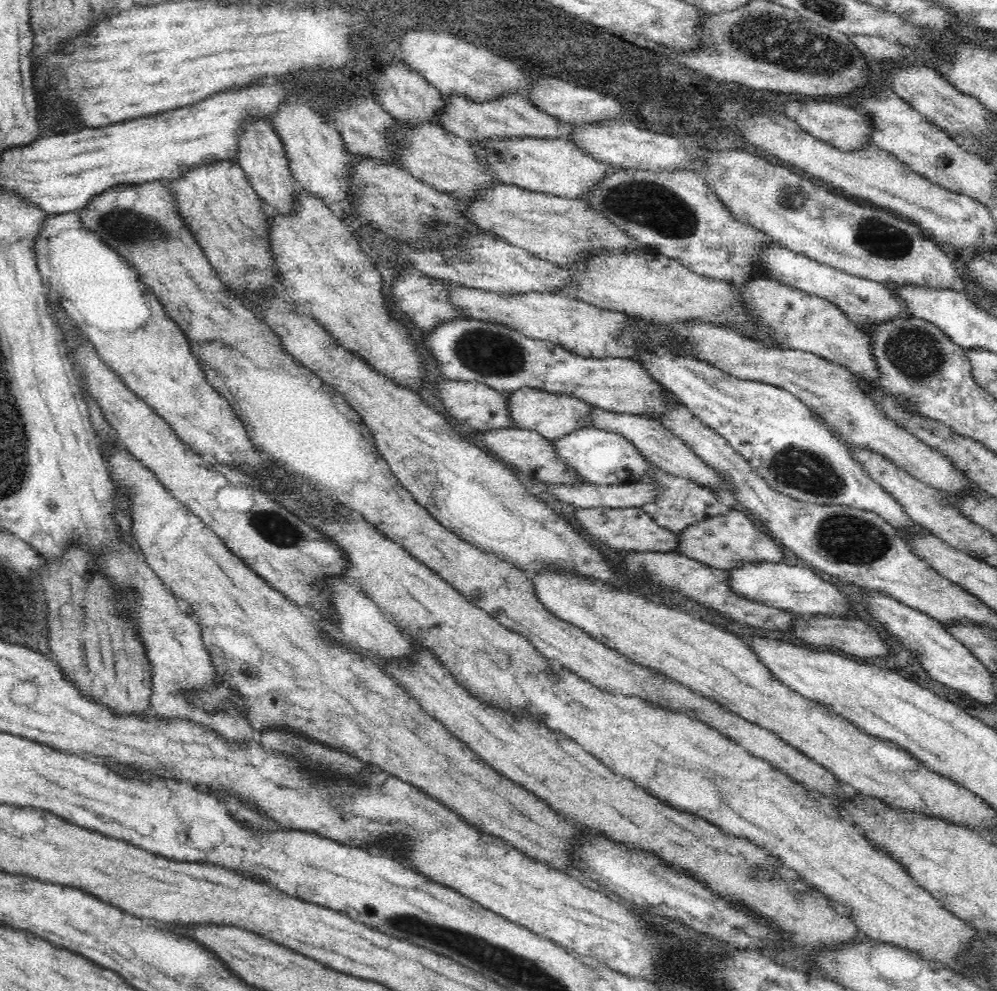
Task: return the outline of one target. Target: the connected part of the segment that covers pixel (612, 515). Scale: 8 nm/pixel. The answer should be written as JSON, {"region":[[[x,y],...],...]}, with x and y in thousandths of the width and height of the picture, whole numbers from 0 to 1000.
{"region":[[[643,512],[638,513],[581,513],[577,522],[588,539],[606,548],[612,554],[628,557],[684,557],[684,541],[675,534],[666,533]]]}

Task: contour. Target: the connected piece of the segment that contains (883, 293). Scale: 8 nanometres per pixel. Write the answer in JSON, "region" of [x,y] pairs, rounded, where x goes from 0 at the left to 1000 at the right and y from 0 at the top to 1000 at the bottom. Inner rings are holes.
{"region":[[[772,249],[767,254],[766,269],[767,274],[772,275],[774,281],[784,281],[791,290],[836,305],[856,326],[865,328],[865,331],[885,330],[891,326],[900,326],[900,323],[908,324],[917,321],[916,315],[913,315],[911,303],[908,303],[907,299],[901,299],[889,288],[850,277],[847,273],[840,273],[835,269],[818,265],[808,260],[808,257],[794,254],[788,249]]]}

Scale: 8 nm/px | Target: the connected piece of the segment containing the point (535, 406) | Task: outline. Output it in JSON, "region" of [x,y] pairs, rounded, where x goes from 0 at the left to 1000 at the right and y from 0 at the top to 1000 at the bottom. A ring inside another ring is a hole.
{"region":[[[526,391],[513,396],[514,419],[520,432],[542,436],[544,440],[559,445],[573,436],[593,430],[599,416],[604,415],[575,397],[550,396],[544,392]]]}

